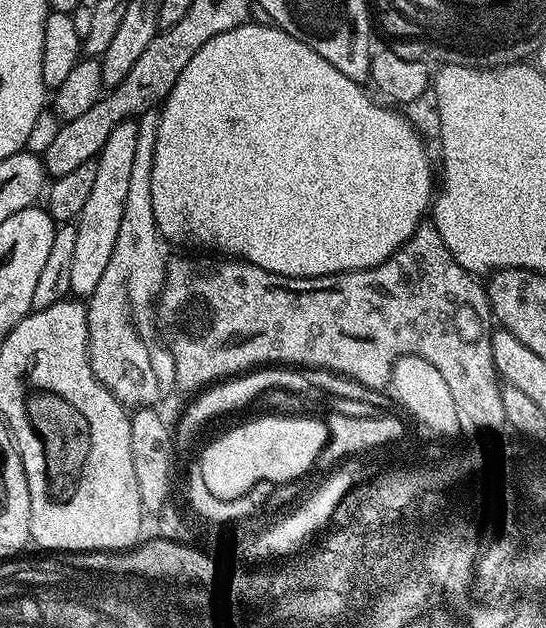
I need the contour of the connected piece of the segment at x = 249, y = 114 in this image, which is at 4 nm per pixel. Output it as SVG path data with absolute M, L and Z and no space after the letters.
M250 21L235 29L227 29L227 33L219 33L219 37L211 37L211 41L207 41L207 45L203 45L191 61L187 61L187 67L179 73L179 81L175 81L171 93L165 98L161 107L159 137L155 141L151 181L151 201L157 230L168 242L170 239L173 243L186 243L189 247L206 247L209 250L206 252L221 257L236 257L280 275L334 275L378 267L411 238L430 210L435 195L435 179L433 183L429 151L399 112L380 107L364 91L366 88L362 84L351 81L351 77L343 77L331 61L323 61L315 49L291 37L291 33L276 25L268 26Z

